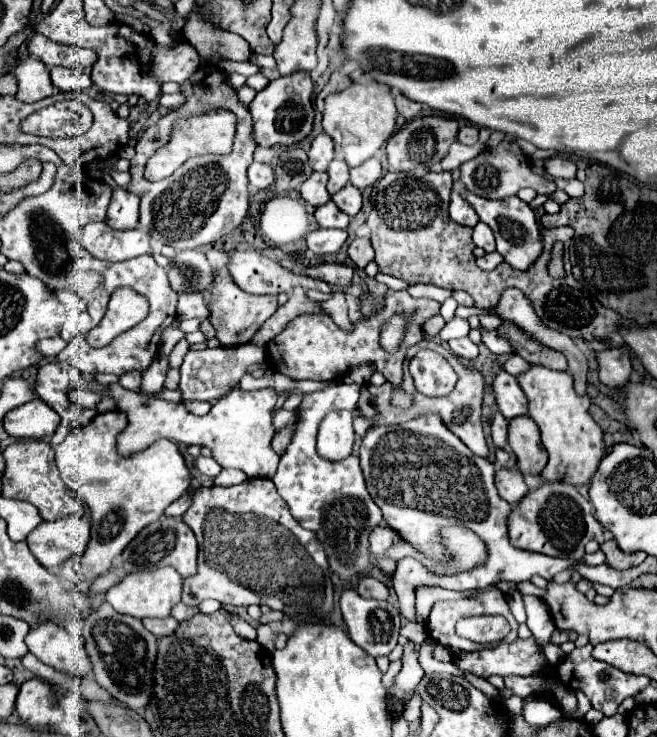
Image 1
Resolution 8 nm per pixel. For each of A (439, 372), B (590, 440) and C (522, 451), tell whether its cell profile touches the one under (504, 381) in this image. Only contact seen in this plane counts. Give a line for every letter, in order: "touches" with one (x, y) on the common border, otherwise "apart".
A: apart
B: touches (524, 393)
C: touches (518, 416)

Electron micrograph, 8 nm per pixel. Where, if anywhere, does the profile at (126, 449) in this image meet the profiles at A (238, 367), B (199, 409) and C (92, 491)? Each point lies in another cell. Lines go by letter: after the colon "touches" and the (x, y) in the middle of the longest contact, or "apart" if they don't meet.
A: touches (226, 394)
B: touches (194, 413)
C: touches (143, 449)

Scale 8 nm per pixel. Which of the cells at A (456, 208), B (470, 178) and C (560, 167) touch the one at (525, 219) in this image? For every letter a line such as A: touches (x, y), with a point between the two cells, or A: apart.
A: touches (469, 204)
B: touches (486, 198)
C: apart

